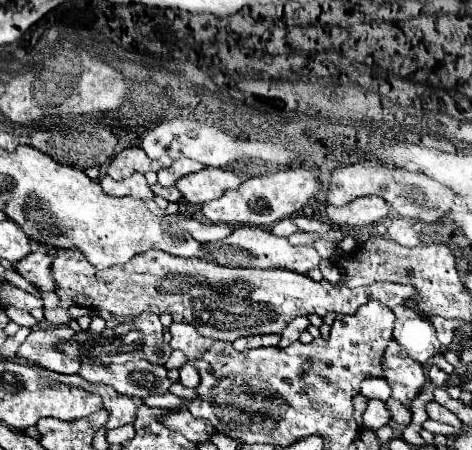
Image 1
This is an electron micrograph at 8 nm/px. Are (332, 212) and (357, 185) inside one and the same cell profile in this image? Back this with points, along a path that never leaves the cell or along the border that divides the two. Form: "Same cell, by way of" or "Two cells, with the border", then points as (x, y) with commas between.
Two cells, with the border (328, 205), (343, 207), (349, 204), (349, 202), (354, 202), (357, 198), (370, 195), (380, 196), (390, 204)

